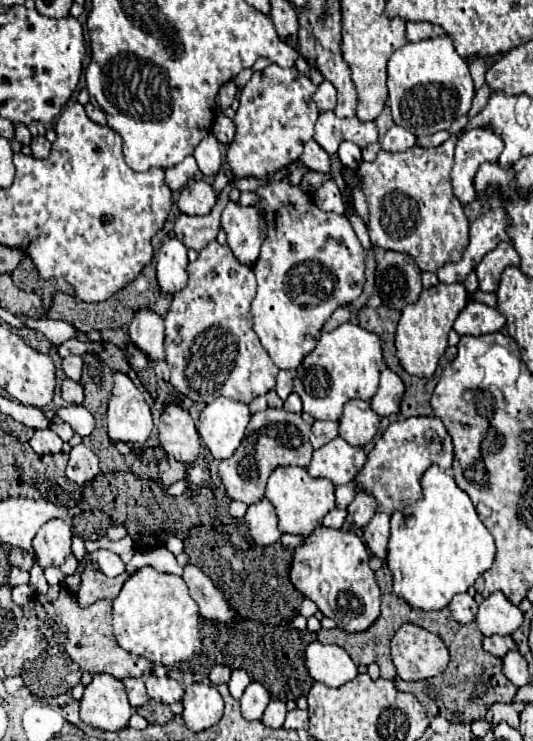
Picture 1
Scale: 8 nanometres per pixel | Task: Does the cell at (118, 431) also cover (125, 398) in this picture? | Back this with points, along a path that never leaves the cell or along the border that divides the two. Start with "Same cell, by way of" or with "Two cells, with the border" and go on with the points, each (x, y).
Same cell, by way of (121, 415)

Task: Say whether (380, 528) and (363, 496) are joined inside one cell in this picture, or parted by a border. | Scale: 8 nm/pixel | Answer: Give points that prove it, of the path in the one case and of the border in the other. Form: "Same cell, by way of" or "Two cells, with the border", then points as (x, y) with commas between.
Two cells, with the border (362, 529), (368, 524), (370, 517), (372, 517), (372, 515), (377, 510)

